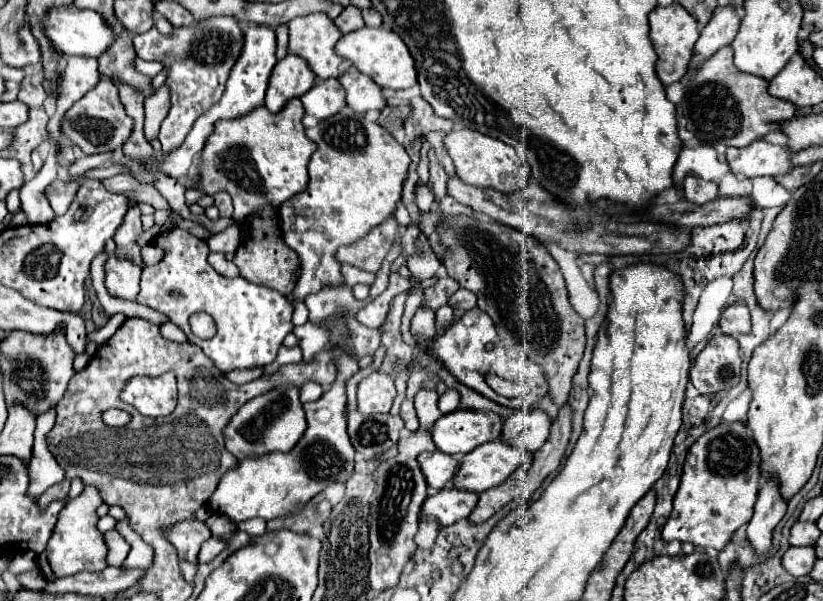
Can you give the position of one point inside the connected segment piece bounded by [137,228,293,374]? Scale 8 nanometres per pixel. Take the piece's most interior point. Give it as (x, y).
(251, 320)

